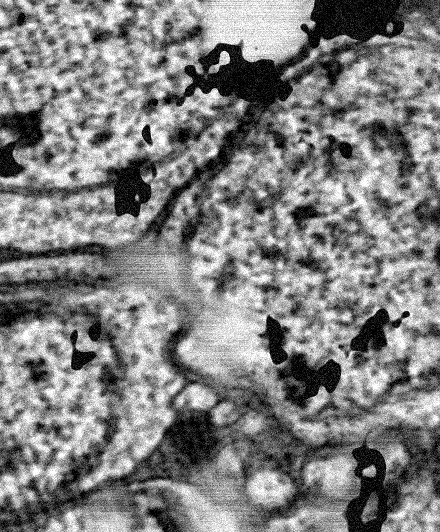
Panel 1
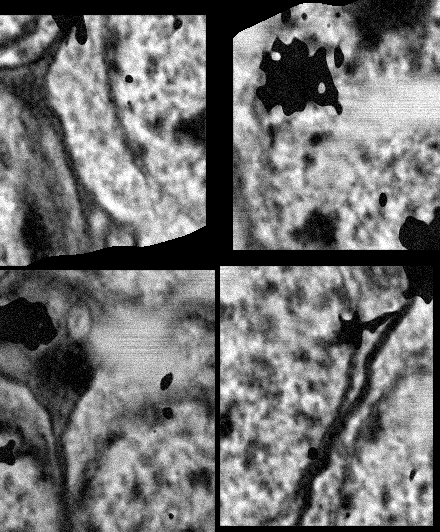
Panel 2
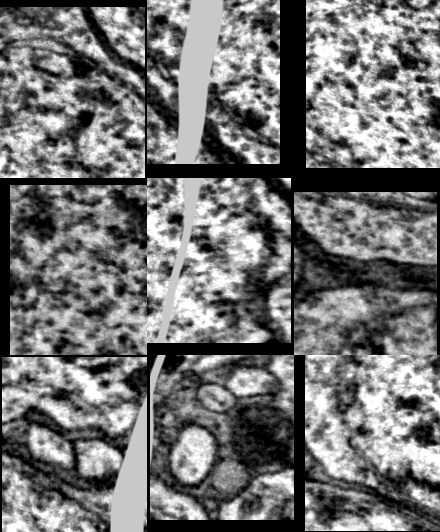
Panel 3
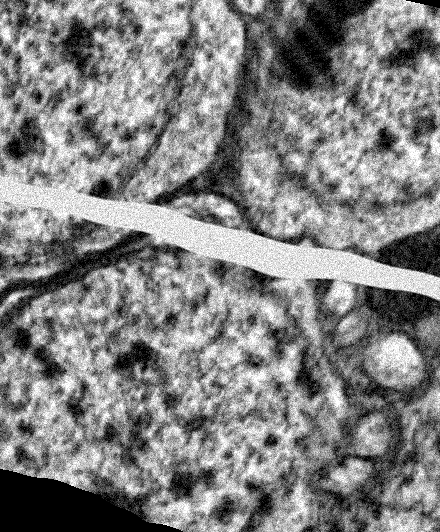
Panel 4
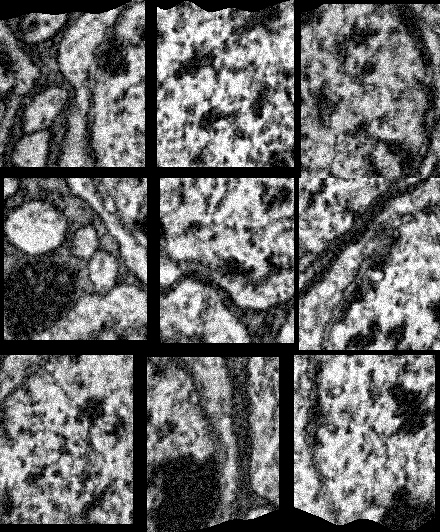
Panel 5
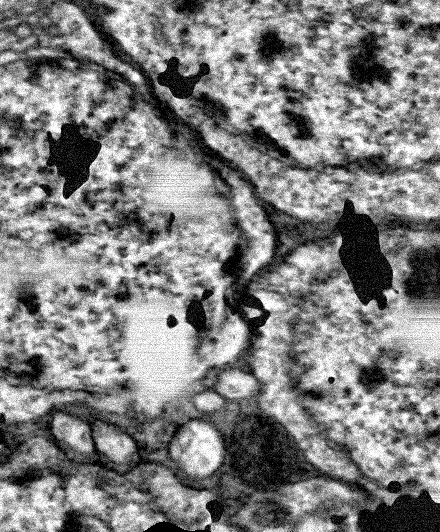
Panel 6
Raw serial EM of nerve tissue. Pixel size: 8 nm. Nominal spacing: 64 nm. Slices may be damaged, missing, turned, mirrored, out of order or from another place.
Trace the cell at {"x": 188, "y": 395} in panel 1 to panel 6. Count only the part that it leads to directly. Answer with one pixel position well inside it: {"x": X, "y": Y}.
{"x": 233, "y": 383}

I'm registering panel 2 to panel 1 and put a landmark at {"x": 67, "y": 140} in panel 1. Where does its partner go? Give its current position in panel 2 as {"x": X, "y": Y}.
{"x": 164, "y": 99}

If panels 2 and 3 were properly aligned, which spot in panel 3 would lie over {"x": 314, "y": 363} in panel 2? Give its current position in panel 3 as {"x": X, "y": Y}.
{"x": 97, "y": 109}

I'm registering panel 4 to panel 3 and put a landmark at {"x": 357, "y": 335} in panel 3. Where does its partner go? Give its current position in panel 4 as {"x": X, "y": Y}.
{"x": 296, "y": 162}

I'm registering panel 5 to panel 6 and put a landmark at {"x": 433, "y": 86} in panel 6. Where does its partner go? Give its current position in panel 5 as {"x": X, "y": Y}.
{"x": 395, "y": 475}

